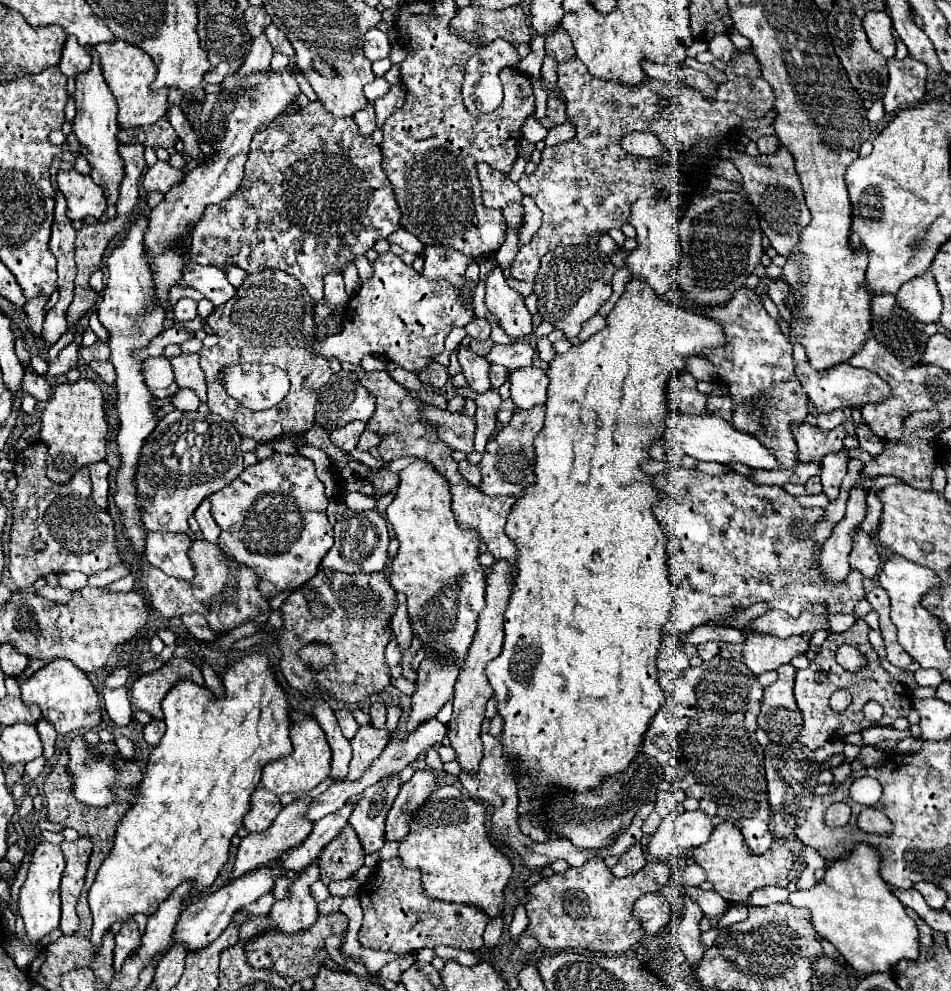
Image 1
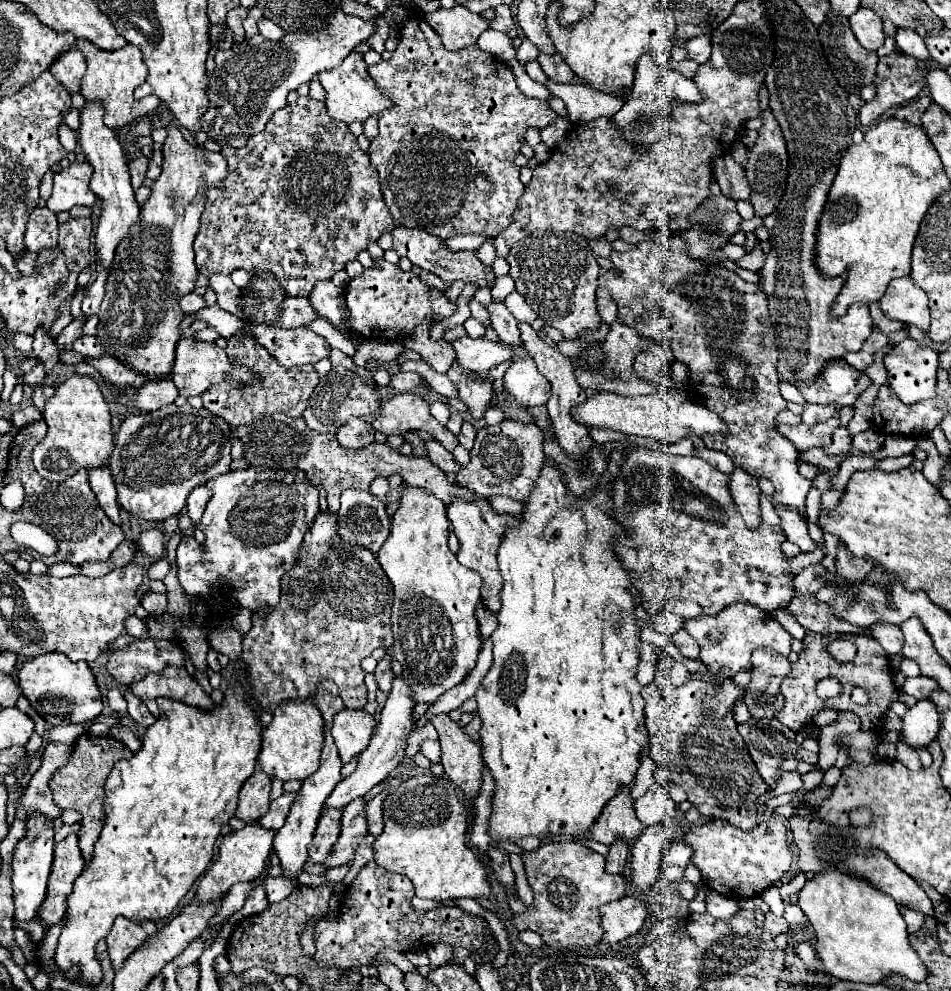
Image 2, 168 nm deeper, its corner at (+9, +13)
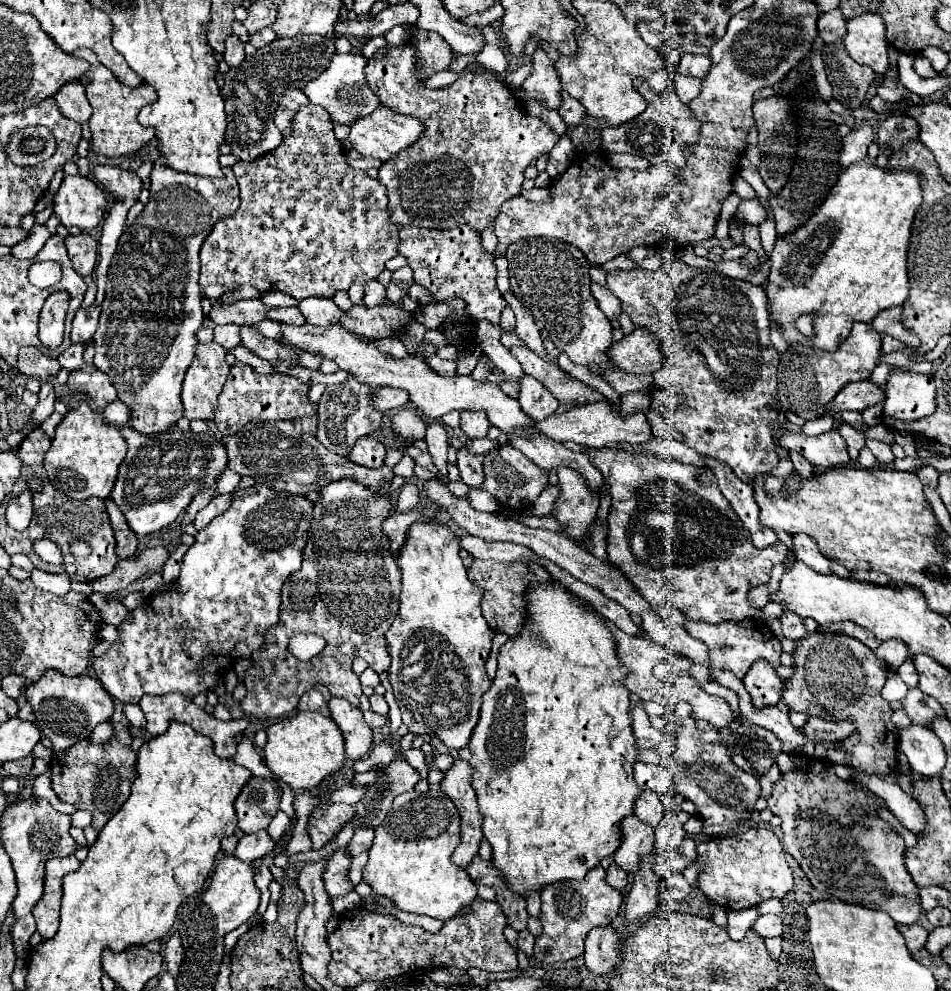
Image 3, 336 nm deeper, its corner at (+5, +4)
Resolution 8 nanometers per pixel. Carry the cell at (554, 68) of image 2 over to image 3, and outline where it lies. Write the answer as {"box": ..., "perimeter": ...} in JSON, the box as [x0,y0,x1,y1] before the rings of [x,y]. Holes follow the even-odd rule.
{"box":[559,93,585,125],"perimeter":[[[561,93],[559,115],[563,117],[563,121],[567,125],[581,125],[585,109],[583,109],[583,105],[575,97],[569,97],[569,93]]]}

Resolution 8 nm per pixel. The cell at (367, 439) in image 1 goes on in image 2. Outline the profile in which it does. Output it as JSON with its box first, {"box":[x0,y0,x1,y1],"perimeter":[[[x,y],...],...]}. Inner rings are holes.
{"box":[373,394,457,452],"perimeter":[[[395,394],[377,414],[373,426],[377,432],[387,436],[405,434],[409,430],[425,430],[449,452],[457,446],[457,438],[429,414],[429,404],[419,394]]]}

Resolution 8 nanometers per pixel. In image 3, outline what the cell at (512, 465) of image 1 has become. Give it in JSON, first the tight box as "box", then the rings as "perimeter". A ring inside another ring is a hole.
{"box":[479,445,547,511],"perimeter":[[[505,445],[505,449],[495,449],[493,453],[487,453],[483,457],[483,469],[485,469],[485,481],[481,483],[479,489],[491,493],[501,505],[507,505],[515,511],[525,511],[547,487],[545,469],[533,465],[533,461],[529,461],[529,457],[525,457],[513,445]]]}

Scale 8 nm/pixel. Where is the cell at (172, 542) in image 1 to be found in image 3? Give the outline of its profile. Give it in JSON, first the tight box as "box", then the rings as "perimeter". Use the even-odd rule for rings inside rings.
{"box":[91,485,313,703],"perimeter":[[[253,485],[253,487],[237,489],[235,493],[231,493],[231,497],[233,497],[233,505],[223,515],[215,517],[205,529],[197,531],[197,535],[195,535],[197,543],[193,543],[189,547],[189,551],[185,553],[185,557],[183,557],[181,575],[177,579],[179,591],[165,591],[165,593],[161,593],[159,595],[161,605],[143,605],[143,607],[131,611],[131,617],[119,625],[121,641],[111,645],[111,649],[103,657],[95,657],[93,659],[91,665],[93,665],[99,681],[103,683],[107,693],[111,697],[119,699],[121,703],[139,703],[139,699],[145,693],[165,695],[165,693],[171,693],[171,691],[179,691],[185,697],[193,699],[195,695],[205,693],[207,689],[213,689],[217,685],[215,677],[217,677],[217,673],[223,673],[229,667],[229,657],[249,657],[261,645],[263,635],[267,631],[271,631],[273,625],[277,625],[277,621],[279,621],[279,605],[281,605],[281,587],[283,587],[283,583],[287,581],[287,577],[293,571],[301,569],[301,553],[303,553],[305,541],[307,541],[307,531],[309,531],[309,525],[311,525],[311,519],[313,519],[313,503],[307,497],[303,497],[303,495],[275,491],[275,489],[265,487],[265,485]]]}

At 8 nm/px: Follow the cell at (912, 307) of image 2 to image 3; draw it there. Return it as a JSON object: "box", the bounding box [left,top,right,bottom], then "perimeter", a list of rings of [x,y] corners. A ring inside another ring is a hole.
{"box":[871,307,921,347],"perimeter":[[[893,307],[893,309],[887,309],[885,313],[879,313],[873,319],[871,327],[877,333],[891,335],[909,347],[917,347],[921,343],[921,341],[917,341],[915,333],[909,333],[909,329],[905,329],[905,325],[901,325],[901,307]]]}

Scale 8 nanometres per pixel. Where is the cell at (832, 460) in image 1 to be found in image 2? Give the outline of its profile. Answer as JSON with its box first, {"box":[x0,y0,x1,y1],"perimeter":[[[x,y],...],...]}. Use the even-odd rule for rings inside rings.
{"box":[825,426,852,454],"perimeter":[[[839,426],[833,432],[832,444],[829,448],[825,448],[825,454],[849,454],[852,447],[852,436],[846,427]]]}

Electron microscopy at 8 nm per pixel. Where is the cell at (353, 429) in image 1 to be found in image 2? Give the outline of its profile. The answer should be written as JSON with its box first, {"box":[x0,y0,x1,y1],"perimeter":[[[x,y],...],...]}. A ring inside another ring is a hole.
{"box":[337,418,375,448],"perimeter":[[[353,418],[337,432],[337,440],[343,448],[365,448],[375,442],[375,430],[369,422]]]}

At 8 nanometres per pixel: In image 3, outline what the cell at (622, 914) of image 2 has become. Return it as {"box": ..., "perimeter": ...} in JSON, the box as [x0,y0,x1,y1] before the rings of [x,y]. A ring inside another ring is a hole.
{"box":[585,925,621,975],"perimeter":[[[611,925],[591,929],[589,937],[585,939],[585,965],[593,975],[605,975],[609,973],[621,955],[621,941],[617,929]]]}

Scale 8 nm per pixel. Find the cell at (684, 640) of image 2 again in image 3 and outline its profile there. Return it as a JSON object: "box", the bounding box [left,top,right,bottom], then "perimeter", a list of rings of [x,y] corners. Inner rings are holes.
{"box":[689,663,711,685],"perimeter":[[[693,663],[689,671],[693,673],[693,677],[695,677],[695,679],[697,679],[701,685],[705,685],[705,683],[709,683],[709,681],[711,681],[711,679],[709,679],[709,667],[705,667],[705,665]]]}

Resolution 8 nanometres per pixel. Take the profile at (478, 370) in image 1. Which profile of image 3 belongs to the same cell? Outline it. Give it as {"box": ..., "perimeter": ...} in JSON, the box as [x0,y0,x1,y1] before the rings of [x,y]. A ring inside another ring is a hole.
{"box":[461,411,489,439],"perimeter":[[[465,411],[465,413],[461,413],[461,429],[471,439],[485,437],[487,427],[489,427],[489,419],[485,417],[485,413],[481,413],[481,411]]]}

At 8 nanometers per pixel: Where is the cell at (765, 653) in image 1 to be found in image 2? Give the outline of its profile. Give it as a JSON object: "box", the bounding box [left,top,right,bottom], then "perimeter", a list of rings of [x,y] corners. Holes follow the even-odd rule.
{"box":[683,604,793,678],"perimeter":[[[749,604],[729,606],[717,618],[699,616],[693,620],[685,620],[683,628],[701,646],[701,662],[721,678],[731,678],[741,670],[749,670],[749,658],[755,648],[773,648],[775,652],[789,656],[793,640],[777,620],[773,620],[767,612],[761,612],[761,608],[753,608]]]}

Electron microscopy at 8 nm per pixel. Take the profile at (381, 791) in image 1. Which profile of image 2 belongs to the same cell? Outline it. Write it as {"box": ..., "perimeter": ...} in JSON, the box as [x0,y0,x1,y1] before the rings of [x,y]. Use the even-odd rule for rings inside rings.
{"box":[323,800,367,870],"perimeter":[[[355,800],[353,804],[347,804],[343,808],[341,816],[341,834],[337,842],[333,844],[333,852],[325,858],[323,866],[325,870],[337,868],[341,864],[347,864],[353,860],[353,854],[359,846],[359,842],[367,836],[367,824],[365,824],[365,800]]]}

